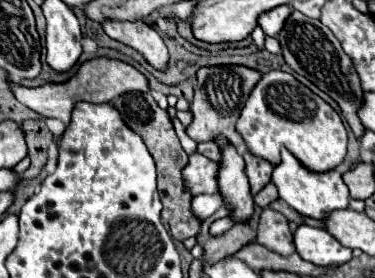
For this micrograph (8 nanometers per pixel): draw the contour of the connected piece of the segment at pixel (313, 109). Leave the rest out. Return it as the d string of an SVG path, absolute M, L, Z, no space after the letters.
M281 70L263 74L255 84L237 120L237 132L243 136L253 156L277 166L281 160L279 150L287 148L311 172L329 172L337 168L347 148L347 130L339 114L293 74Z

